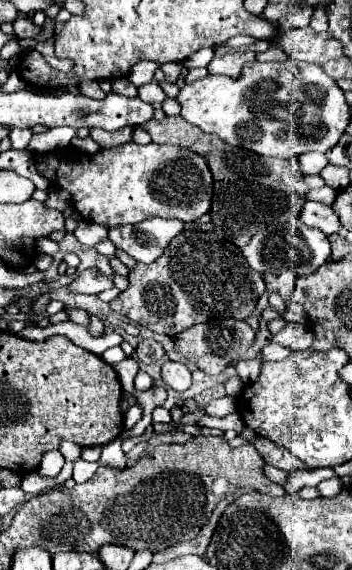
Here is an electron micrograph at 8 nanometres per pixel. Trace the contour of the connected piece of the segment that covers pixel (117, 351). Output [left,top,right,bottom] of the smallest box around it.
[101,346,126,365]

